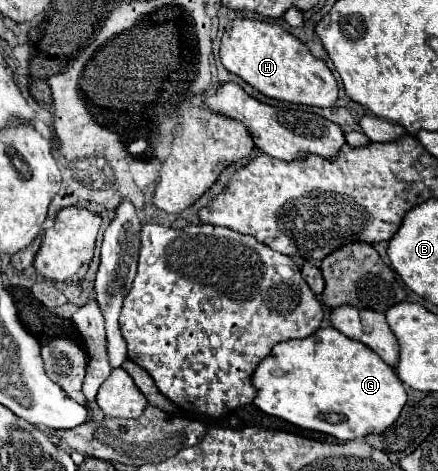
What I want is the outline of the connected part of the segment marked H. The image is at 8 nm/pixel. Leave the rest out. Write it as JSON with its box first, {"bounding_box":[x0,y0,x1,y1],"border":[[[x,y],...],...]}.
{"bounding_box":[221,19,337,107],"border":[[[235,19],[221,37],[221,63],[259,93],[289,103],[331,107],[337,101],[337,81],[325,61],[315,59],[307,45],[273,21]]]}

